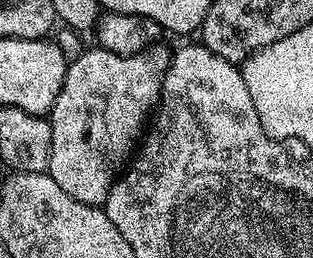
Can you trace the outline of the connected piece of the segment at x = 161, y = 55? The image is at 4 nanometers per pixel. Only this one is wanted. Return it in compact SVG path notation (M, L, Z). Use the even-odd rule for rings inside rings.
M153 46L138 55L119 55L103 49L81 50L80 56L68 64L68 72L62 81L56 103L50 112L52 140L47 174L62 185L63 191L74 201L82 201L91 207L99 207L108 199L108 190L133 158L146 131L146 124L160 101L164 71L168 68L169 52Z

